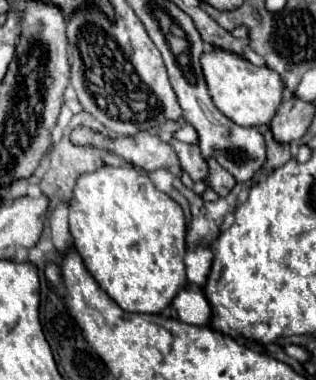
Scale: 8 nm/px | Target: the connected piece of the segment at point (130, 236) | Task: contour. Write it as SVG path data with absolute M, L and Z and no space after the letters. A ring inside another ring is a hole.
M104 165L78 177L70 199L70 233L90 275L108 293L108 297L128 313L162 313L172 303L176 293L188 285L184 267L184 211L170 195L158 191L148 175L142 175L134 167Z

